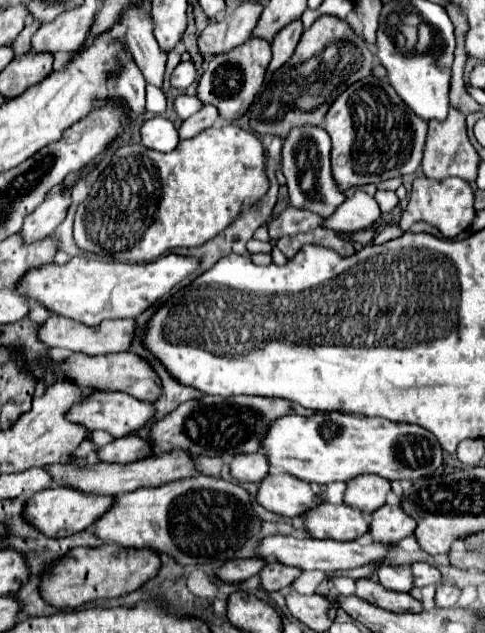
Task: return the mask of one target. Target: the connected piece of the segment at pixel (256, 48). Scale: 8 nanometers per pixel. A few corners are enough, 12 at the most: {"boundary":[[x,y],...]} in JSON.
{"boundary":[[261,39],[211,57],[203,105],[235,121],[249,111],[271,61]]}

